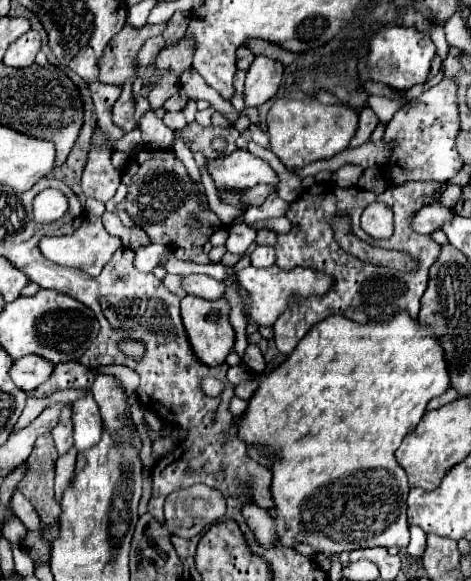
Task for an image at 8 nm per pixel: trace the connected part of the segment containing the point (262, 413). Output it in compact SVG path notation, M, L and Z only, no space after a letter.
M398 311L390 321L370 321L370 323L356 323L340 315L330 315L328 319L320 321L318 325L312 325L312 329L306 333L306 337L296 345L296 349L278 359L268 363L266 371L258 377L260 387L256 389L254 397L248 401L248 409L242 415L242 419L236 421L238 427L238 437L246 441L246 445L262 445L262 447L276 447L282 451L282 461L274 461L272 469L272 485L270 493L274 497L276 509L272 513L264 513L264 509L252 509L252 505L244 505L242 515L248 521L248 527L254 531L256 539L262 545L284 545L284 547L294 547L296 543L308 543L314 547L314 551L322 551L326 555L332 553L342 553L342 551L352 551L352 549L364 549L364 547L406 547L408 545L408 523L406 523L406 513L404 513L404 501L408 497L408 479L404 469L396 463L394 451L400 447L402 439L416 429L420 423L426 405L430 399L440 397L448 387L450 387L450 375L448 375L448 363L444 349L436 335L428 329L426 323L420 323L418 319L412 319L406 311Z

